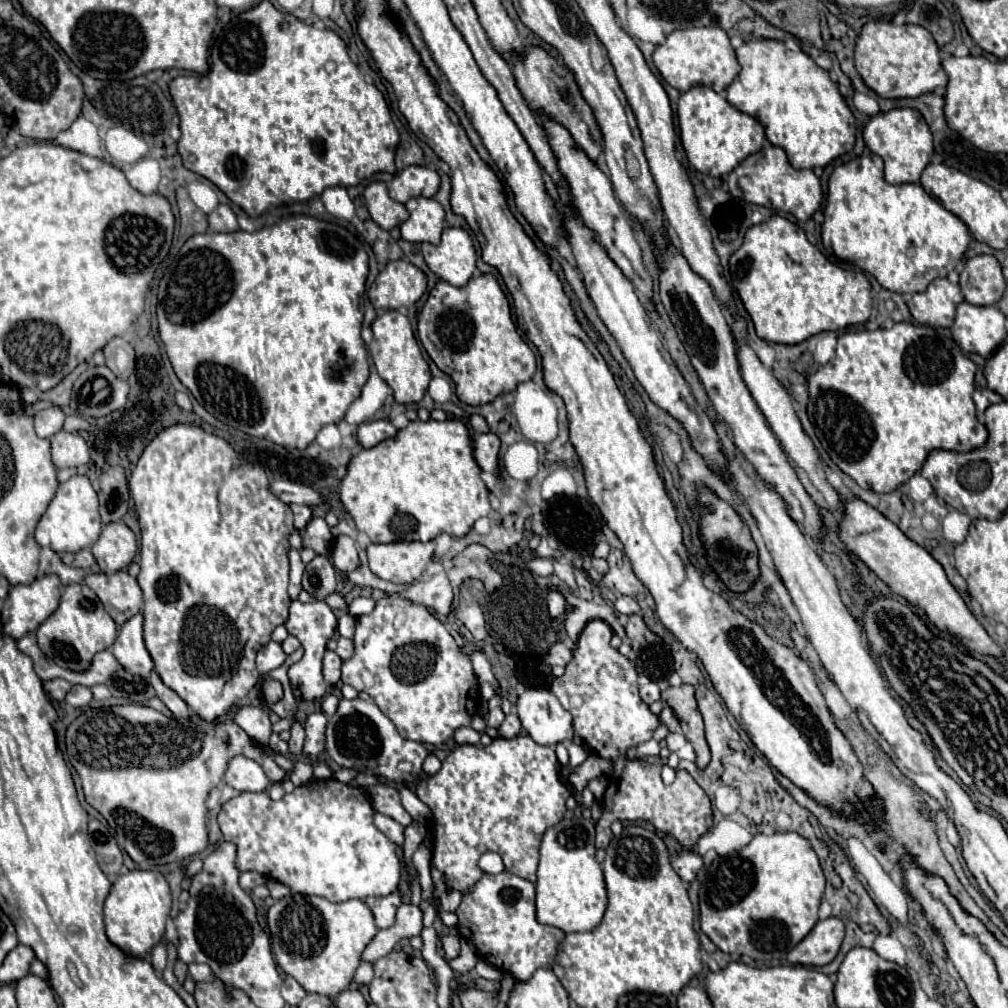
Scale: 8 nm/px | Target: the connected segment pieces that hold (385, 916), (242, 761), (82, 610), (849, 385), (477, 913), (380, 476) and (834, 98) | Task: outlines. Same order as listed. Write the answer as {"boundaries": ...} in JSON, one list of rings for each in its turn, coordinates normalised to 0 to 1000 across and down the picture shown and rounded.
{"boundaries":[[[[389,886],[389,888],[383,888],[383,890],[365,890],[361,896],[369,904],[375,922],[383,922],[383,920],[391,918],[391,908],[393,908],[391,896],[397,896],[395,886]]],[[[232,751],[228,757],[226,757],[226,763],[224,763],[224,769],[222,769],[224,777],[228,781],[232,781],[234,785],[248,785],[248,787],[258,787],[258,785],[264,785],[268,775],[264,771],[264,767],[260,765],[260,761],[246,753],[246,751]]],[[[67,580],[63,582],[58,604],[36,624],[38,642],[42,648],[52,654],[56,660],[69,666],[89,664],[91,652],[115,636],[115,618],[105,608],[101,596],[85,580]]],[[[889,320],[885,326],[841,328],[831,334],[829,354],[804,374],[802,414],[815,443],[839,471],[855,485],[883,489],[913,467],[923,447],[964,447],[978,439],[980,428],[970,420],[964,398],[966,370],[968,362],[952,348],[940,326]]],[[[502,864],[494,868],[480,866],[466,886],[458,890],[452,908],[456,930],[470,936],[476,943],[474,949],[508,967],[512,973],[524,973],[532,961],[548,961],[554,938],[560,932],[560,924],[534,916],[530,876]]],[[[454,416],[442,418],[407,418],[393,434],[375,439],[369,445],[359,445],[345,461],[345,469],[337,481],[337,497],[351,513],[355,527],[361,527],[371,539],[391,537],[429,537],[438,527],[460,533],[472,515],[486,509],[484,485],[476,473],[476,463],[470,455],[470,443],[464,424]]],[[[740,41],[736,47],[730,49],[732,63],[736,66],[734,74],[724,82],[720,88],[722,100],[732,106],[734,110],[740,110],[742,114],[748,114],[760,128],[760,136],[766,144],[776,146],[784,158],[784,162],[792,168],[808,168],[808,166],[819,166],[825,158],[845,150],[849,140],[849,118],[839,104],[837,96],[831,90],[831,84],[823,78],[821,70],[812,66],[806,57],[799,52],[784,51],[778,47],[776,41]]]]}

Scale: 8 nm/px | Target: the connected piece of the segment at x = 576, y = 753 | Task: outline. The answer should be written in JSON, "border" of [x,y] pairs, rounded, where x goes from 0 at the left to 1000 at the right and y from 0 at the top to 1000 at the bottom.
{"border":[[[567,737],[567,739],[563,741],[563,747],[565,747],[565,759],[560,763],[560,767],[562,767],[563,763],[575,759],[575,757],[581,753],[581,743],[579,743],[577,739],[569,739],[569,737]]]}

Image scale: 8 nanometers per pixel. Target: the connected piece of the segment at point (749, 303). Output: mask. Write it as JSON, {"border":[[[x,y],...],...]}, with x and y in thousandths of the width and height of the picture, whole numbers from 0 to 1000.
{"border":[[[774,213],[740,229],[736,245],[724,255],[724,269],[726,283],[758,338],[790,342],[815,328],[859,320],[865,309],[861,275],[825,263],[790,221]]]}

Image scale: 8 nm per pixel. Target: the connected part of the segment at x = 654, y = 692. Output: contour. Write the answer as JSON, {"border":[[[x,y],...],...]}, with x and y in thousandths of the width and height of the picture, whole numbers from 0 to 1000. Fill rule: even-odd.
{"border":[[[643,678],[643,680],[637,680],[635,682],[635,691],[637,691],[637,695],[639,697],[649,697],[649,695],[653,695],[655,693],[655,684],[653,684],[653,680],[651,678]]]}

